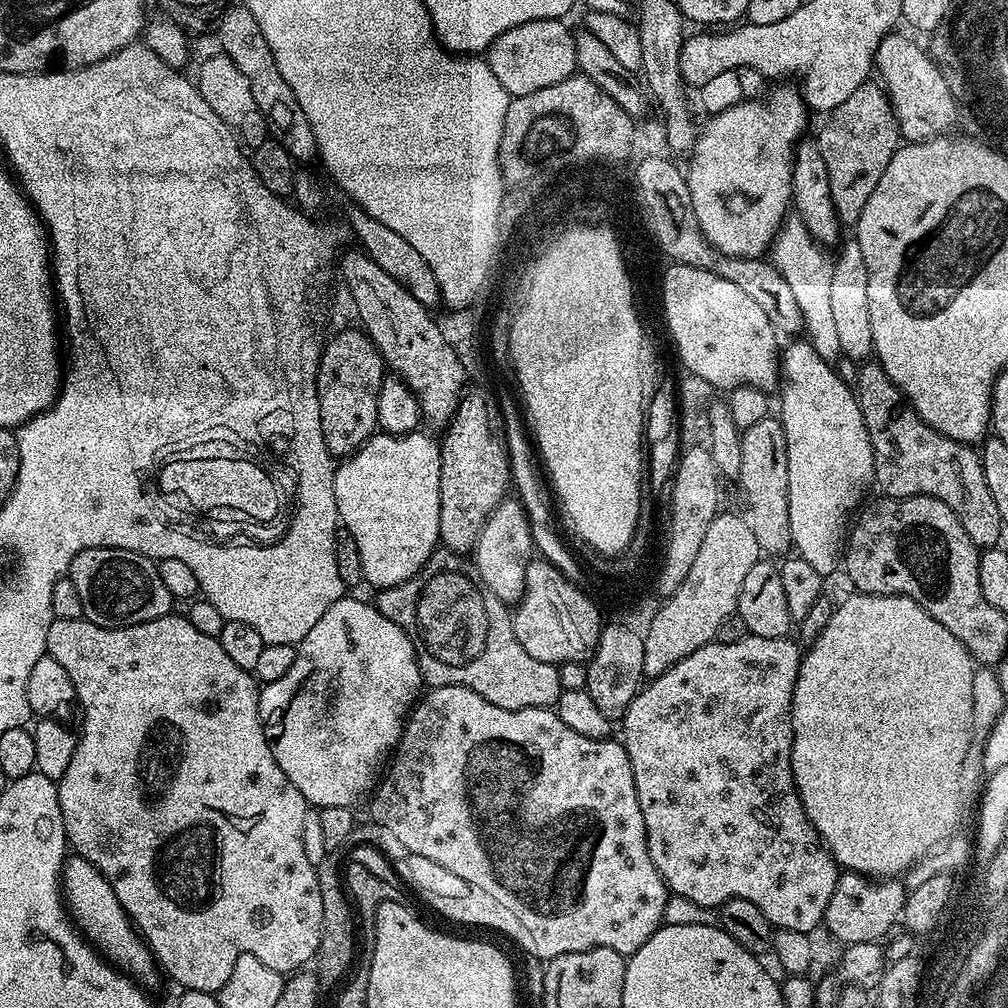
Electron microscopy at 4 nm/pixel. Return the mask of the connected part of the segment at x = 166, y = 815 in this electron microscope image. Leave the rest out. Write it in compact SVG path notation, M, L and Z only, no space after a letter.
M169 614L125 628L103 628L85 620L53 619L46 634L47 655L54 658L70 674L74 682L76 704L84 711L84 729L79 729L74 758L66 766L66 774L58 781L58 806L62 806L62 822L68 835L71 851L86 858L110 882L118 902L136 925L143 941L152 951L155 963L168 971L168 976L184 990L219 993L220 987L230 978L234 962L242 954L251 954L285 974L295 974L311 965L319 950L322 936L322 895L318 888L316 865L306 858L302 847L302 822L310 805L304 796L282 774L282 766L270 750L270 742L264 733L264 723L260 721L260 688L251 671L243 669L223 650L217 637L201 634L190 626L187 615Z

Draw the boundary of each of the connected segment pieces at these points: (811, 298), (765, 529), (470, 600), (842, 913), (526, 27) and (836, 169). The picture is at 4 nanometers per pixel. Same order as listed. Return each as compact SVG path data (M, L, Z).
M788 218L781 224L775 238L772 239L770 263L786 280L786 286L790 286L790 294L794 294L794 302L804 319L808 343L814 346L814 350L818 350L823 360L836 362L836 359L841 359L842 353L838 346L838 333L830 302L832 260L824 257L819 251L823 252L814 243L803 222L798 218Z
M769 414L766 418L754 422L754 426L740 432L740 445L742 446L742 470L738 483L744 491L744 504L748 507L746 519L750 526L750 534L754 534L761 553L769 557L780 555L783 557L792 543L788 517L790 474L786 466L784 427L780 425L775 415Z
M433 552L414 578L393 588L381 588L375 593L374 603L377 610L390 618L390 622L398 625L410 638L425 685L432 688L466 686L482 694L486 702L494 702L494 706L502 706L506 710L552 708L562 691L559 667L538 662L538 658L530 658L530 654L522 650L522 642L518 642L514 634L509 605L502 603L494 590L490 590L480 581L475 567L464 560L467 559L459 552Z
M844 870L837 875L834 894L826 906L822 924L825 929L828 927L827 935L844 946L879 941L880 936L887 937L903 917L905 899L906 889L899 879L869 878L860 872Z
M563 19L522 22L506 30L488 47L486 59L490 70L494 70L494 78L502 82L509 97L534 94L534 90L554 86L554 82L562 82L577 71L575 37L564 23Z
M869 82L858 86L858 90L854 90L854 94L850 94L850 98L846 98L846 102L842 102L842 106L838 106L833 112L827 113L824 129L818 135L818 143L822 150L822 159L826 161L826 174L830 174L830 196L834 198L834 210L838 214L841 225L854 226L858 222L858 218L862 214L866 202L870 198L870 194L874 194L874 186L878 186L878 182L882 182L882 174L886 174L886 166L890 162L890 158L894 158L897 148L901 147L902 137L900 135L900 127L896 121L896 115L892 109L892 103L888 100L888 93L884 91L879 83Z

